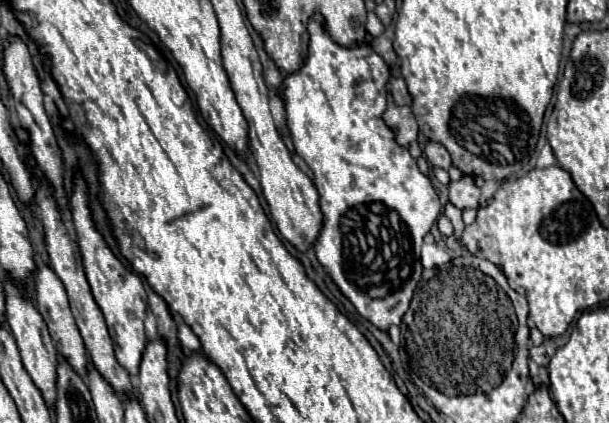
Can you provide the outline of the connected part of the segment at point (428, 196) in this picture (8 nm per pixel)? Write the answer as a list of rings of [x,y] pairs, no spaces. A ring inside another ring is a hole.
[[[321,16],[309,22],[309,36],[305,66],[283,80],[283,102],[295,152],[313,170],[315,188],[321,196],[319,204],[325,222],[315,242],[317,260],[355,310],[375,328],[387,332],[391,326],[401,324],[403,314],[409,310],[413,290],[423,272],[419,258],[423,236],[441,214],[441,202],[431,180],[419,172],[409,150],[393,140],[393,132],[381,120],[387,106],[385,84],[391,78],[387,62],[371,46],[343,48],[335,44],[323,30]]]

